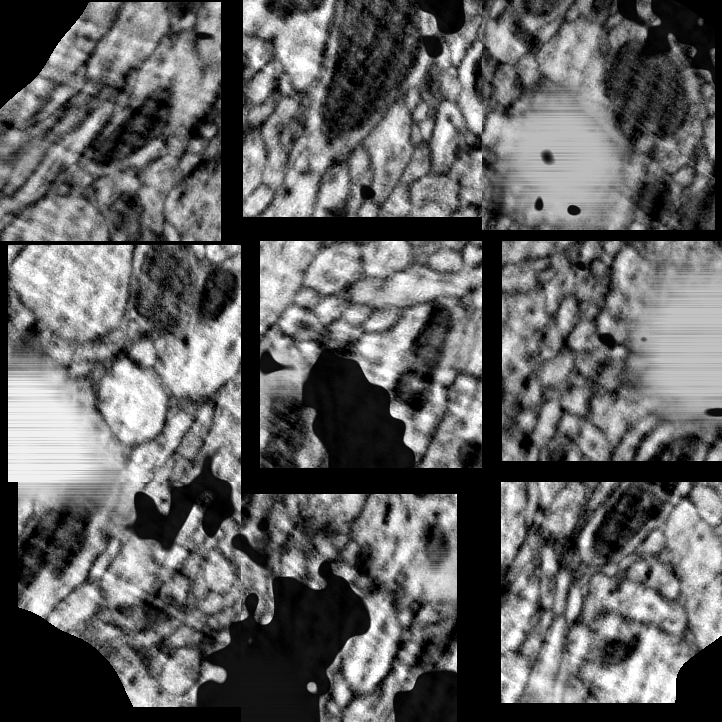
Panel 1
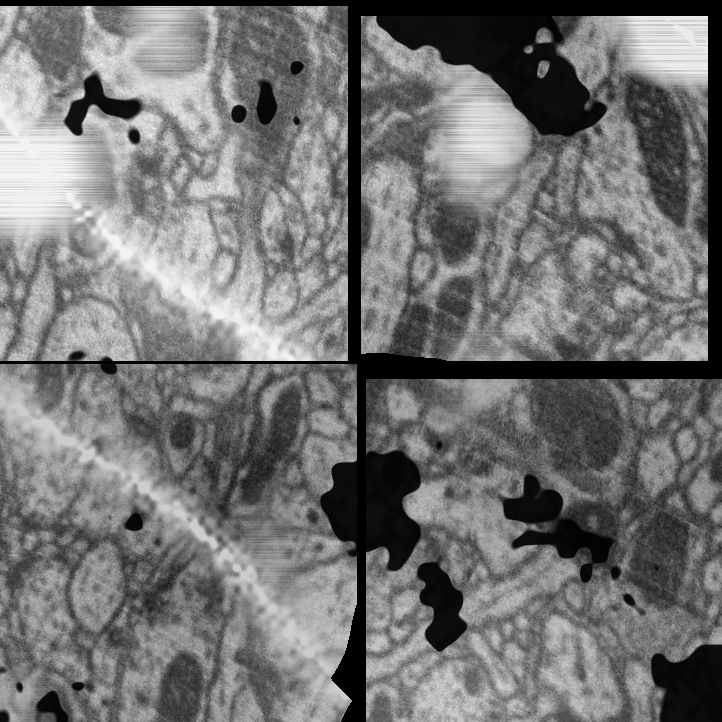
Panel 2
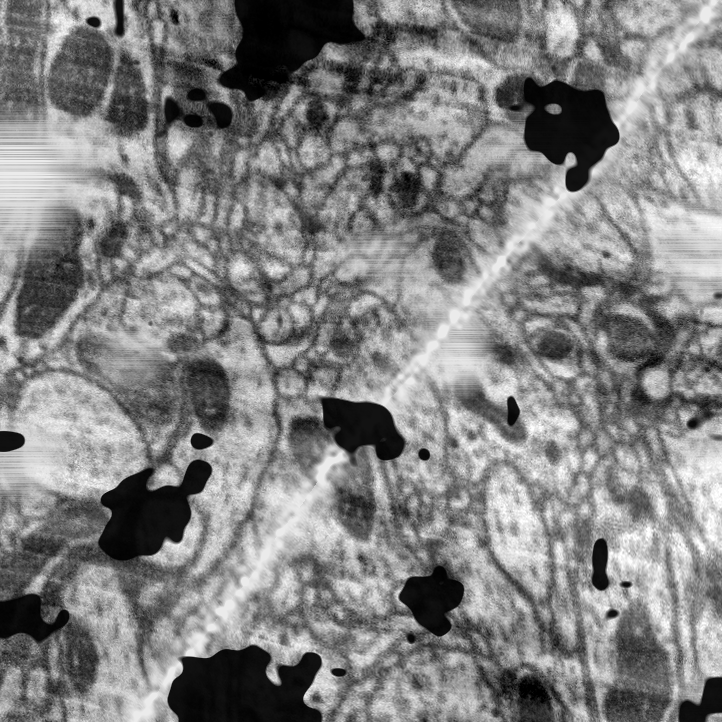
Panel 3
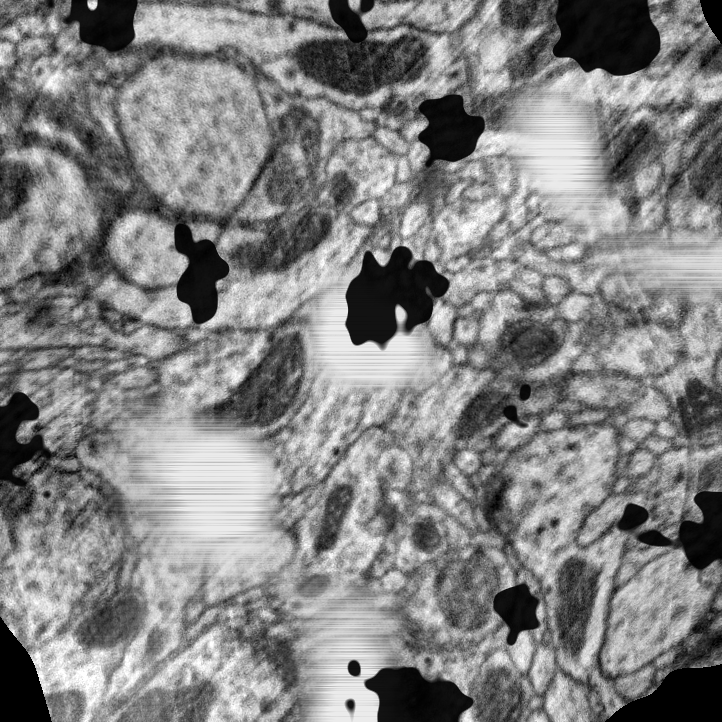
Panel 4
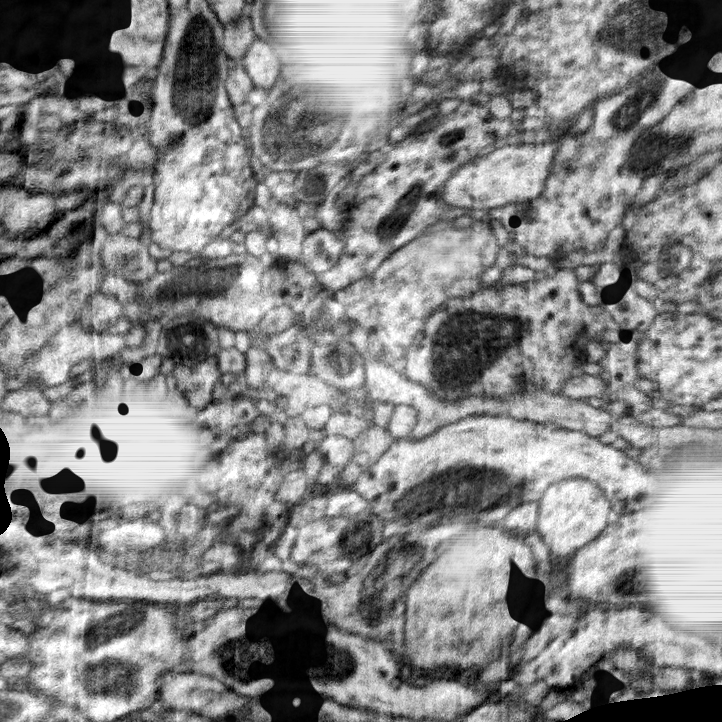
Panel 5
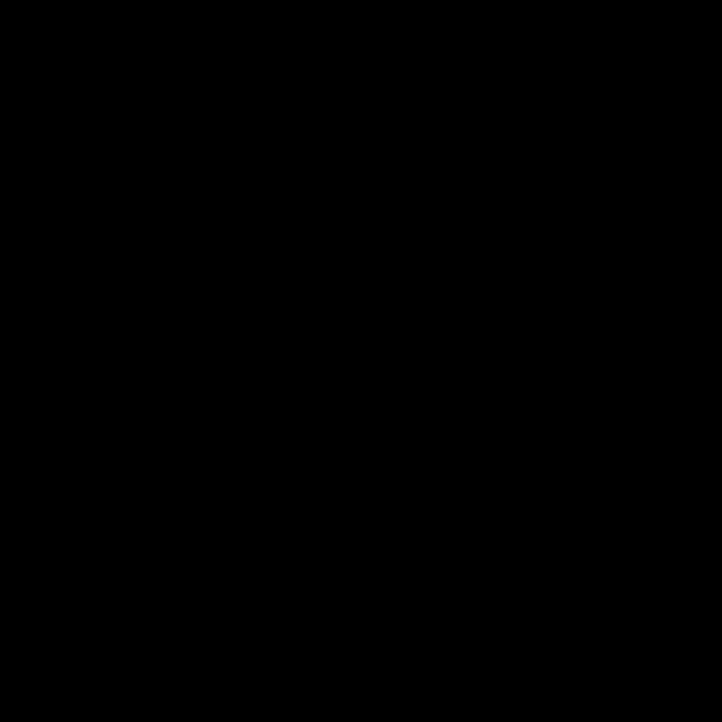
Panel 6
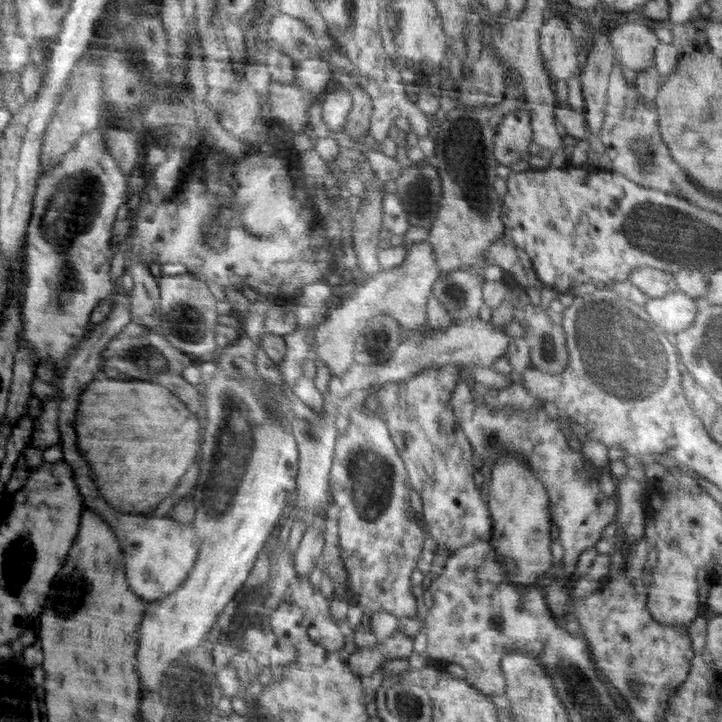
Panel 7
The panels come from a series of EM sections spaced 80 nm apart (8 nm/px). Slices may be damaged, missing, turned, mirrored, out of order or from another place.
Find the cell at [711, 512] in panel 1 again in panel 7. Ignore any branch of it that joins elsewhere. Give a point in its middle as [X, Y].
[676, 313]

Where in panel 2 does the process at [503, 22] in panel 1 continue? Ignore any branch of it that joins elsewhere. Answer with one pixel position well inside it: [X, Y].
[405, 404]

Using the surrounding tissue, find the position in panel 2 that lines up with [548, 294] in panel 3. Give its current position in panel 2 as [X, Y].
[188, 369]

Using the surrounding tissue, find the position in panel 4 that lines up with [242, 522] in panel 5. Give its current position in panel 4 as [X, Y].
[447, 182]

